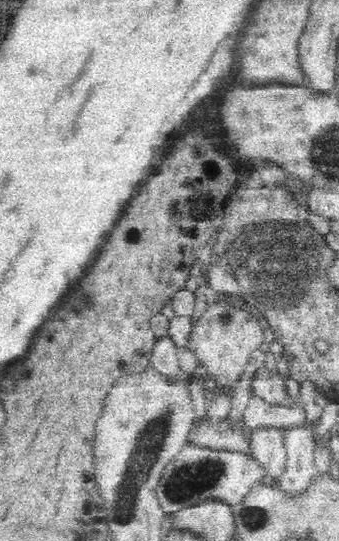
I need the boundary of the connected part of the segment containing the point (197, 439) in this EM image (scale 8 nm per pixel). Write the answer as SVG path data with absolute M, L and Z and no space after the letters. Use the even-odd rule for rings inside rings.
M206 416L195 418L188 434L188 441L193 444L203 445L224 451L237 451L251 454L251 445L245 438L247 433L243 418L239 418L235 424L229 422L226 417L221 422L211 422Z

